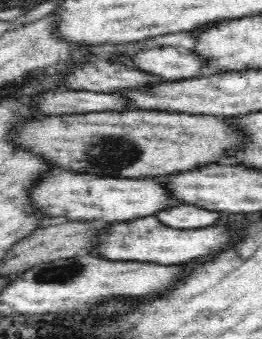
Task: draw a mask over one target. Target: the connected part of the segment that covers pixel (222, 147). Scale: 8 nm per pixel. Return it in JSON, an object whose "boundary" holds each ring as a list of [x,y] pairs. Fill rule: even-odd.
{"boundary":[[[132,108],[126,112],[90,112],[78,116],[48,116],[36,120],[18,130],[16,140],[28,150],[44,156],[56,166],[70,168],[74,172],[90,172],[98,176],[122,176],[122,178],[140,178],[140,176],[164,176],[184,170],[194,170],[222,158],[242,144],[240,131],[232,125],[231,117],[210,114],[186,114],[162,110],[144,110]]]}

